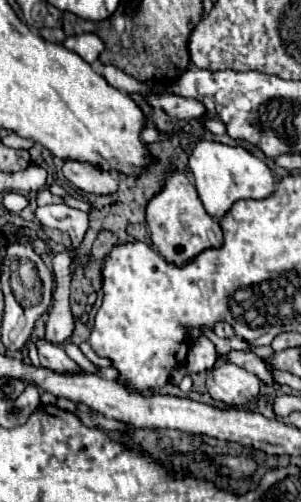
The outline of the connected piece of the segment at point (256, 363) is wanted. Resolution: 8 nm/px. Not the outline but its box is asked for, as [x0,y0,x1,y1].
[219,351,273,383]

